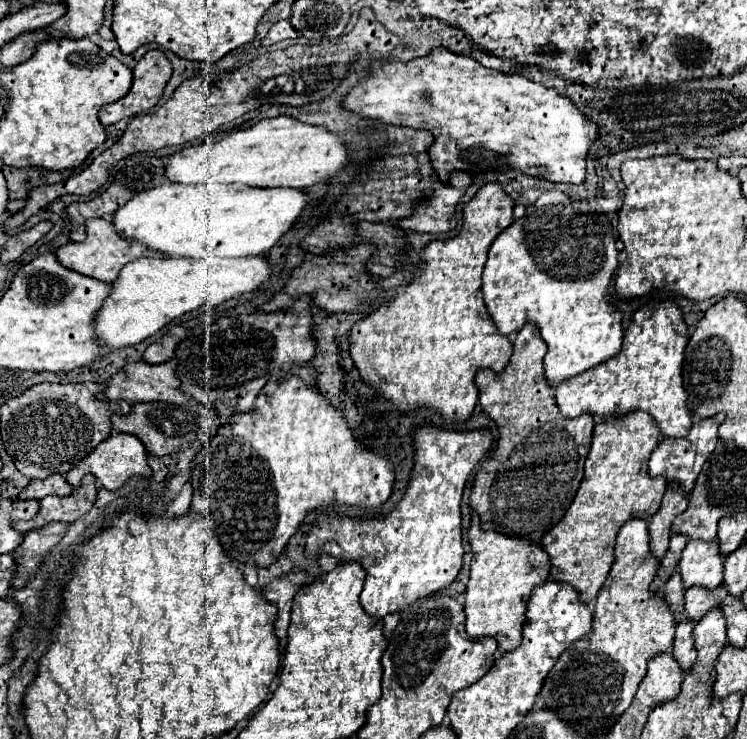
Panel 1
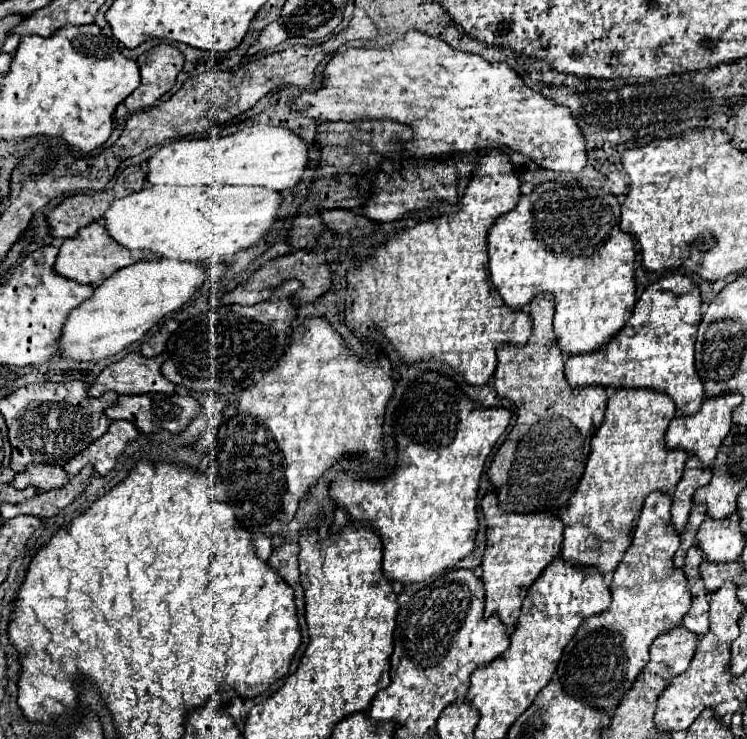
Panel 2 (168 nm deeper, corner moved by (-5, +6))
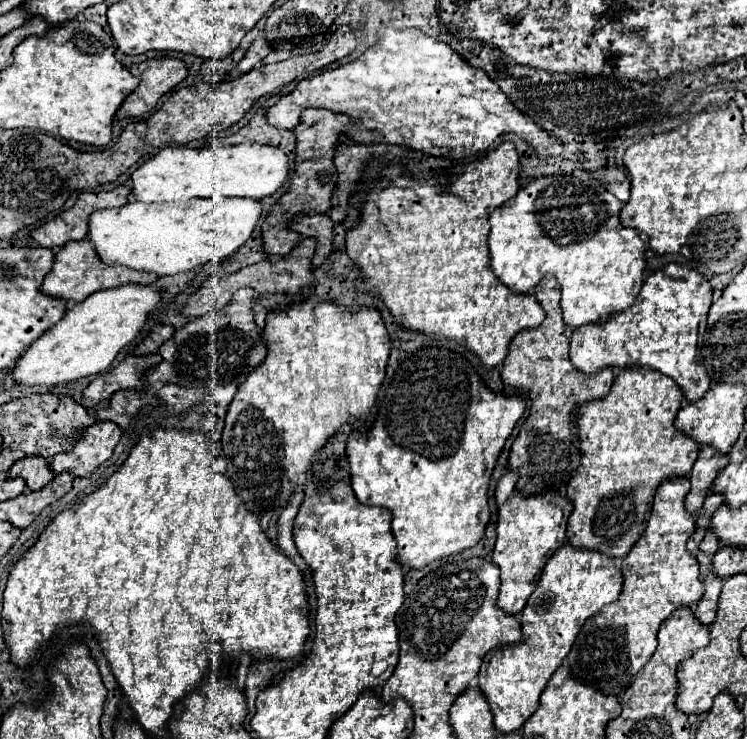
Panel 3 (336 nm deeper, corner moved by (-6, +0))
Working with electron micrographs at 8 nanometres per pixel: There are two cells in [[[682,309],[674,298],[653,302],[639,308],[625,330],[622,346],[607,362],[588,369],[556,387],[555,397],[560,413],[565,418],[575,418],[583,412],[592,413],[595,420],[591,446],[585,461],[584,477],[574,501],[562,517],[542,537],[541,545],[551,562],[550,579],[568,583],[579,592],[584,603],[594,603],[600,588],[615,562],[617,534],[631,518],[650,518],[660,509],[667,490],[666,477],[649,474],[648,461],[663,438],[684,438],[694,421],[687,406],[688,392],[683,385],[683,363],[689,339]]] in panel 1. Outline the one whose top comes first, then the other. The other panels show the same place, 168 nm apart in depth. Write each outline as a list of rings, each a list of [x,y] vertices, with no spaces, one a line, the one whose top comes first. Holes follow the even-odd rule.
[[[672,297],[642,306],[632,315],[632,320],[625,330],[620,352],[609,358],[607,362],[600,363],[583,374],[568,378],[556,387],[555,397],[560,413],[565,418],[575,418],[583,412],[592,413],[595,423],[600,423],[607,418],[643,411],[647,412],[649,417],[654,417],[664,438],[686,437],[694,421],[691,417],[691,409],[687,406],[688,392],[684,389],[682,376],[689,339],[688,328],[682,309]]]
[[[643,411],[607,418],[600,423],[595,423],[590,450],[585,461],[584,477],[574,495],[574,501],[566,510],[562,520],[541,540],[541,545],[551,562],[550,579],[572,585],[579,592],[580,600],[584,603],[594,603],[610,573],[612,564],[615,562],[617,534],[622,525],[631,518],[650,521],[650,518],[660,509],[668,481],[666,477],[649,474],[648,461],[663,438],[654,417],[649,417],[647,412]]]

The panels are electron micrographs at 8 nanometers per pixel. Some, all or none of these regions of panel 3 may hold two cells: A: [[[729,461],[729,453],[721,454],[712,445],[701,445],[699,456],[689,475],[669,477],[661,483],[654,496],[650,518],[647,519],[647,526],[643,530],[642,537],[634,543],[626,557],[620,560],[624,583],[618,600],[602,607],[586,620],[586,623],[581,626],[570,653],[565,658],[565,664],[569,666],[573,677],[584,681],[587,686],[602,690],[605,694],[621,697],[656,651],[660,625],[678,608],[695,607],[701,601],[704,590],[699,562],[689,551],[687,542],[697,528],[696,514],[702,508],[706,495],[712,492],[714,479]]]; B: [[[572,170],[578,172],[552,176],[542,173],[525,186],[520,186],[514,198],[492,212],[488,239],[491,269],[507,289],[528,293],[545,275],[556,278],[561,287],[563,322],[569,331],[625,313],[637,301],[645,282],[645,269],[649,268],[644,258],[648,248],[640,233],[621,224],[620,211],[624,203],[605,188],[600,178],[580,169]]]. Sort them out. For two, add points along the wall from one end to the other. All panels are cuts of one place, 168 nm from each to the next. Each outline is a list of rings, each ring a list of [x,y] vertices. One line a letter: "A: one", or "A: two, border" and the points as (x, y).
A: two, border (689, 475), (690, 488), (685, 495), (684, 506), (687, 511), (695, 515)
B: one

